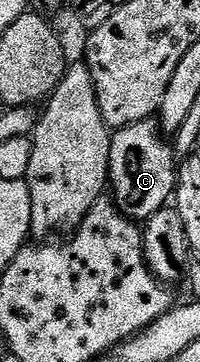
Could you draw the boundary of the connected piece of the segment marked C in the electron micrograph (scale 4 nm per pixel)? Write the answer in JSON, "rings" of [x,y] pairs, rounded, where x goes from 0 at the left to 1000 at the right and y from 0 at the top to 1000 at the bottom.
{"rings":[[[770,331],[690,334],[560,365],[545,522],[550,530],[575,530],[565,555],[610,588],[660,605],[760,599],[860,552],[880,519],[880,425],[860,392],[805,373],[805,359]]]}

